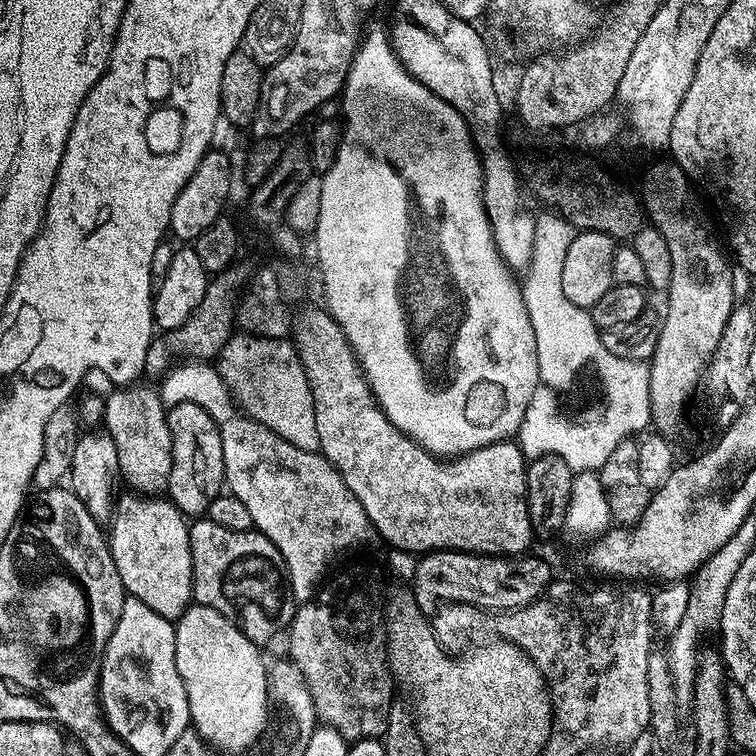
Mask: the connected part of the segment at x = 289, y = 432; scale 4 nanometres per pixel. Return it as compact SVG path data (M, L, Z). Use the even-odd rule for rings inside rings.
M234 334L218 357L220 377L236 397L236 403L262 422L274 434L294 442L302 450L320 452L318 425L314 422L314 398L306 370L291 339L275 340L269 336Z

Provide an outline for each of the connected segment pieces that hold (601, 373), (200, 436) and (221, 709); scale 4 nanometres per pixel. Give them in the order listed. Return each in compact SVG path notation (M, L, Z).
M551 210L541 213L536 216L534 250L531 262L523 273L524 282L522 278L526 314L534 330L540 383L526 406L518 443L525 457L545 456L547 452L558 454L558 458L562 458L562 462L566 462L566 466L570 466L573 473L577 474L599 470L606 458L614 454L614 446L643 433L649 427L647 424L652 420L652 404L648 400L649 365L643 360L618 358L618 354L610 354L610 350L602 346L601 329L592 321L591 311L574 306L574 302L570 302L566 294L562 294L562 265L566 259L566 250L570 250L570 242L574 242L577 229Z
M181 399L181 404L168 408L168 425L172 435L172 465L166 489L172 505L185 517L200 518L205 515L216 496L221 495L224 483L222 438L214 418L202 410L194 400Z
M193 603L175 621L175 626L176 665L186 686L186 698L192 715L191 727L208 744L222 752L240 752L252 743L255 745L265 735L270 715L266 663L260 657L259 650L244 637L247 635L229 617L223 616L216 608L206 607L205 604Z

